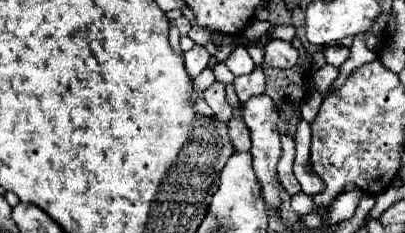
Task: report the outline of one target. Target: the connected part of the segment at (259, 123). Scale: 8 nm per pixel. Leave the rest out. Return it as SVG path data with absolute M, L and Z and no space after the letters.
M260 95L260 97L252 97L242 105L242 115L244 115L244 123L250 131L250 139L252 139L252 165L254 165L254 173L262 185L262 193L264 193L264 201L268 207L278 207L280 205L280 183L276 179L276 165L278 159L282 155L282 145L280 145L280 135L276 131L278 125L278 107L274 105L274 101L268 95Z

